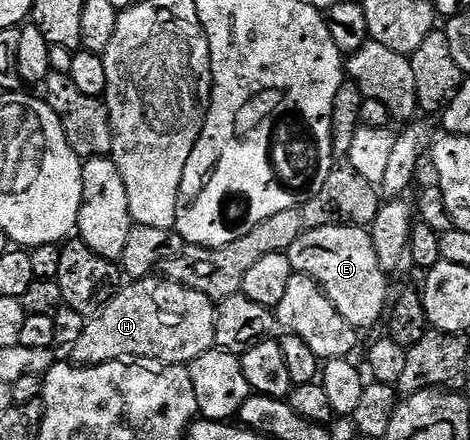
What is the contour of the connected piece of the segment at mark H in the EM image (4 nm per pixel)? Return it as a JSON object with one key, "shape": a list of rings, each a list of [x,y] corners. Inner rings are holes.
{"shape":[[[161,275],[130,281],[118,290],[97,317],[87,320],[84,335],[80,335],[72,347],[73,364],[81,367],[123,359],[145,359],[163,366],[186,365],[204,355],[204,351],[215,348],[217,314],[212,298],[191,285],[181,285]]]}

